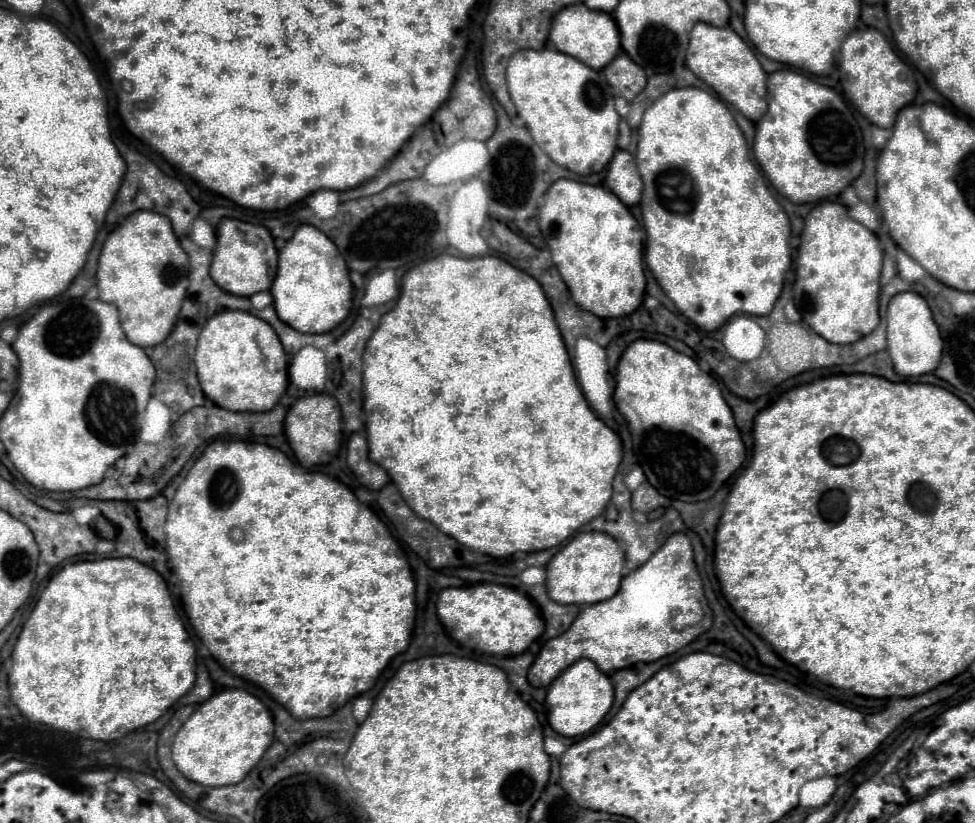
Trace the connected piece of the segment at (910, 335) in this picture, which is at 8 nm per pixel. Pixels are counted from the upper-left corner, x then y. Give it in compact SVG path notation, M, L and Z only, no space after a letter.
M913 291L897 293L887 309L887 351L891 355L895 373L903 377L917 377L931 373L939 365L941 349L943 341L939 337L939 329L933 321L927 301Z

